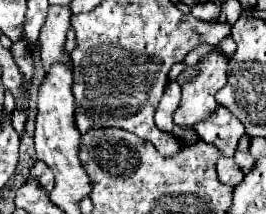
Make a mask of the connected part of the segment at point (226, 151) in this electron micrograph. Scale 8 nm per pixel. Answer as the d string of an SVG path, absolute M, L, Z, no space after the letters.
M218 107L214 115L198 121L194 131L204 143L214 145L224 157L234 157L238 139L244 135L244 127L226 107Z

